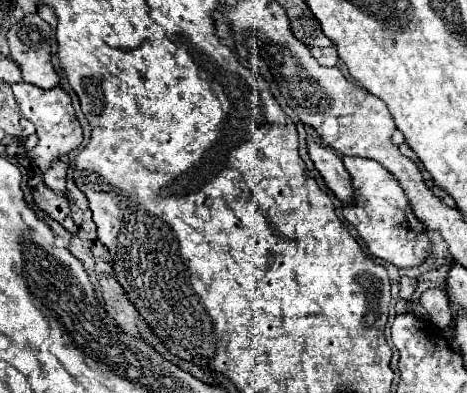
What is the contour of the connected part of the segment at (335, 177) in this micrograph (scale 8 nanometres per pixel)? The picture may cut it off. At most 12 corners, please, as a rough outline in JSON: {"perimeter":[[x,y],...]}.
{"perimeter":[[307,139],[311,161],[337,199],[353,205],[343,161]]}

